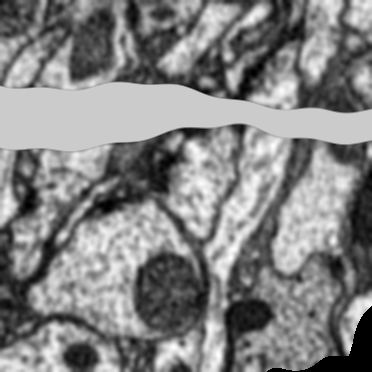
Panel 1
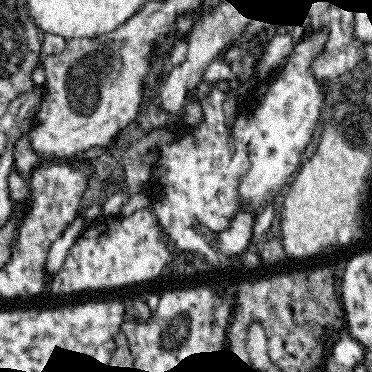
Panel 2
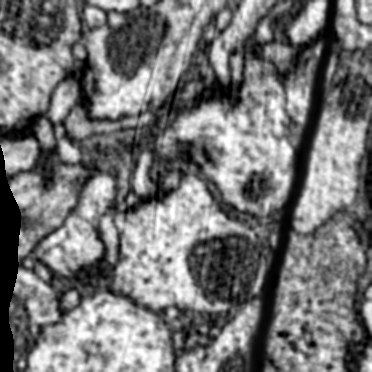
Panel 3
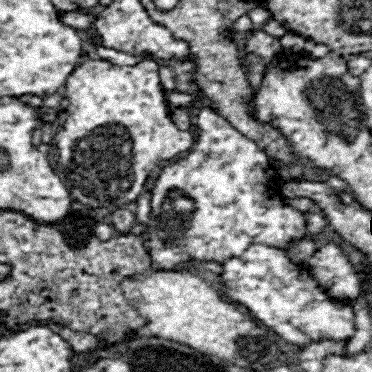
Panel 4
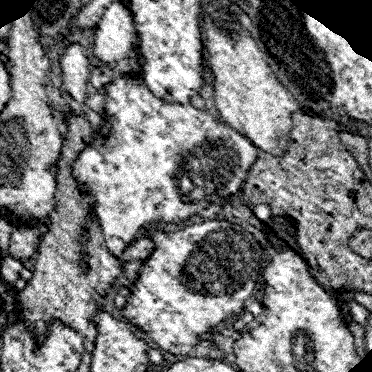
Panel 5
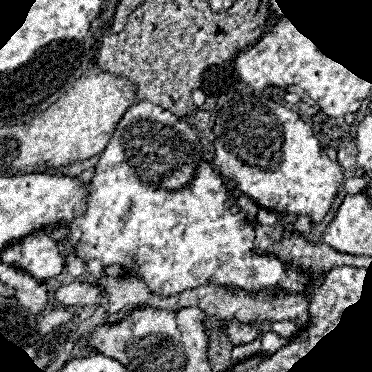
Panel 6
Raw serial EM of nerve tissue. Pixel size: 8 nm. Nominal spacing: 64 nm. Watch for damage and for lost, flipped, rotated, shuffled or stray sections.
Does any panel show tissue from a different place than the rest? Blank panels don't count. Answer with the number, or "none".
none

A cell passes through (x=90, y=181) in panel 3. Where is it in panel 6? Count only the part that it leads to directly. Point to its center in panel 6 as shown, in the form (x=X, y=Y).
(x=357, y=229)

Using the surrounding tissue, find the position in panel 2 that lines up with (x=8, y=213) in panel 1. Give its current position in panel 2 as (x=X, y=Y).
(x=3, y=217)

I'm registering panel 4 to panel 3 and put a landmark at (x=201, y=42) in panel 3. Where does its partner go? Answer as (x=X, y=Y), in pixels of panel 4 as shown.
(x=324, y=171)

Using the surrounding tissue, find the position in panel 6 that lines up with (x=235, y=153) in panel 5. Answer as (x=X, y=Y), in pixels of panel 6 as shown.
(x=142, y=127)

